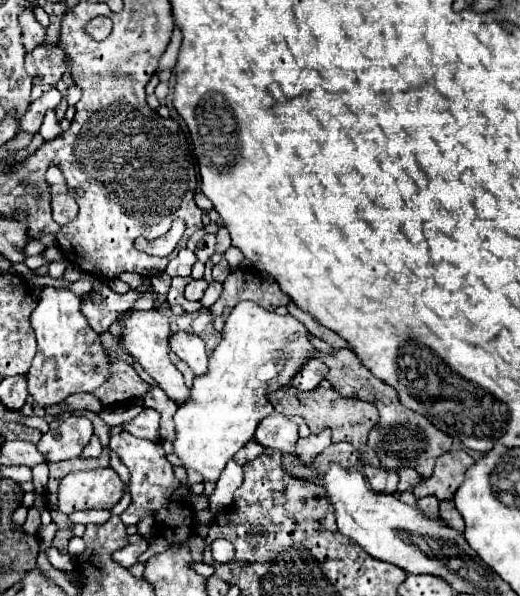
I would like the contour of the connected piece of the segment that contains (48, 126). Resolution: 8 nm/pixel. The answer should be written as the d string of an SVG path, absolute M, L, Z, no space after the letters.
M47 110L39 134L41 134L45 140L53 140L53 138L57 138L61 132L63 132L63 130L61 130L61 126L59 126L59 120L55 118L55 112L53 112L53 110Z

